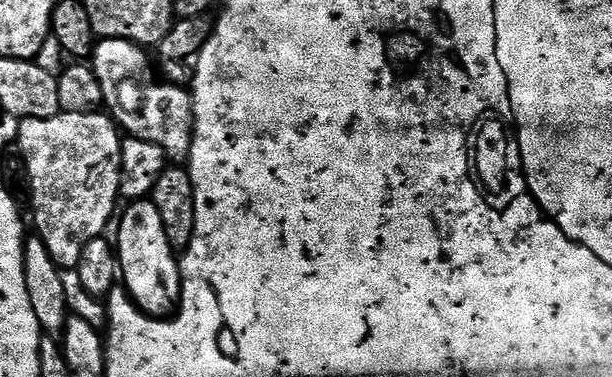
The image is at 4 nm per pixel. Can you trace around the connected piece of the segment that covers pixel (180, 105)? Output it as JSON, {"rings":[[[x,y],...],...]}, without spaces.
{"rings":[[[105,37],[95,42],[90,66],[101,84],[107,112],[117,126],[129,137],[157,144],[173,162],[183,162],[192,147],[191,92],[183,84],[158,79],[151,73],[154,65],[149,54],[144,53],[143,45]]]}

